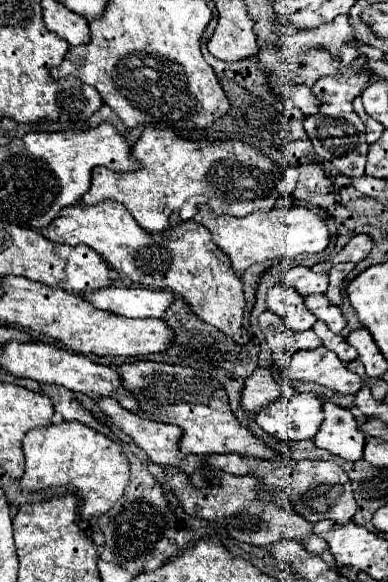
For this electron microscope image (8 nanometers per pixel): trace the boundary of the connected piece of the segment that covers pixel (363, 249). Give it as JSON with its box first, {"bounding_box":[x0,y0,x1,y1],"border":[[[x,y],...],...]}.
{"bounding_box":[312,235,372,271],"border":[[[354,235],[340,253],[336,253],[332,259],[328,259],[326,263],[320,263],[320,265],[316,265],[312,269],[314,271],[330,271],[330,267],[334,267],[338,263],[344,263],[344,261],[360,263],[362,259],[368,257],[370,249],[372,249],[372,239],[368,235]]]}

